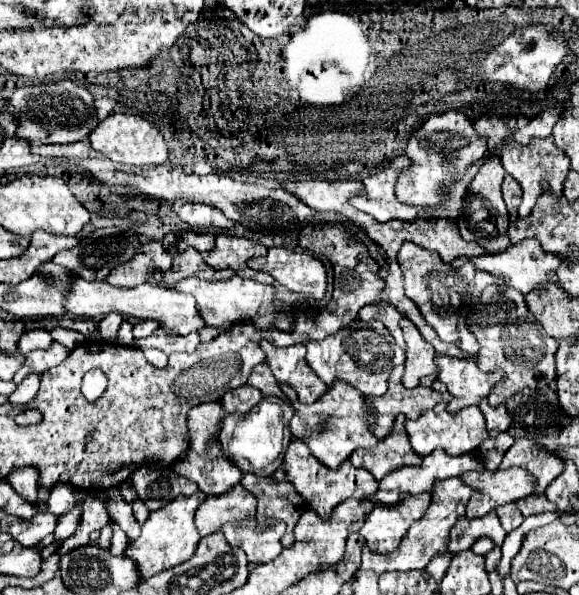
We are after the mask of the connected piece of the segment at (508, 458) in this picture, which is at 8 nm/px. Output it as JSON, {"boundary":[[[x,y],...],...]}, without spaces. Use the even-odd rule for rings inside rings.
{"boundary":[[[517,437],[513,447],[503,455],[499,469],[521,467],[535,475],[535,493],[543,493],[545,487],[563,471],[563,459],[545,453],[543,447],[531,439]]]}

